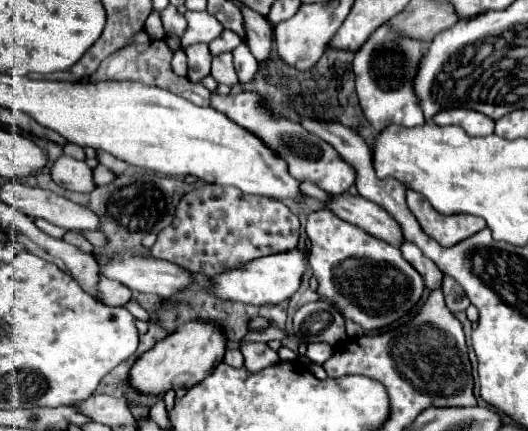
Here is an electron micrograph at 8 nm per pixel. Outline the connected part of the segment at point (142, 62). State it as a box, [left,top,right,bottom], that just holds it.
[90,41,210,107]

